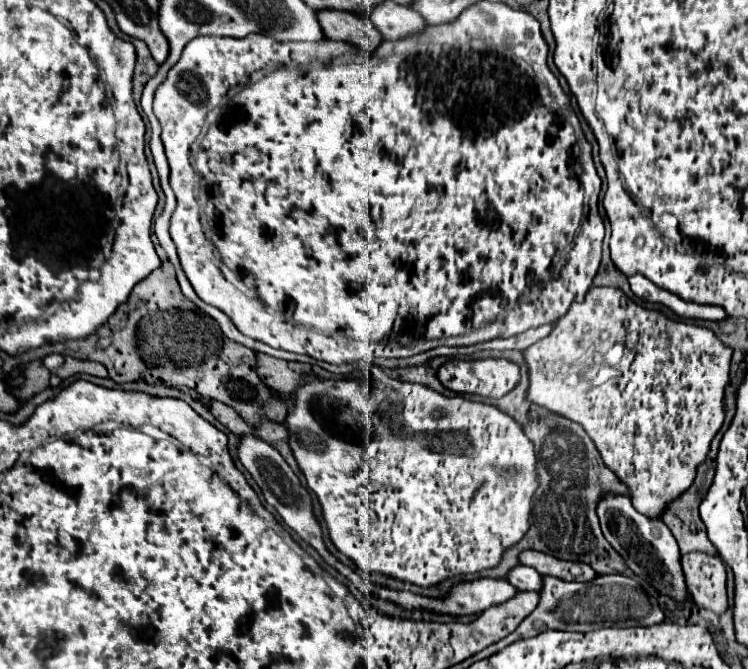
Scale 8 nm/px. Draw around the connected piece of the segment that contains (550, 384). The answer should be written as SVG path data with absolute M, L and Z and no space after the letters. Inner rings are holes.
M590 287L586 299L582 303L572 303L570 311L556 321L554 331L528 347L524 357L530 365L528 399L562 417L578 421L586 429L602 453L604 463L630 487L632 503L640 513L656 519L672 499L692 485L696 467L706 459L710 441L724 421L722 399L732 357L732 349L718 341L710 329L670 321L658 311L636 305L620 289ZM600 347L609 350L602 352ZM674 459L680 461L684 469L676 469Z

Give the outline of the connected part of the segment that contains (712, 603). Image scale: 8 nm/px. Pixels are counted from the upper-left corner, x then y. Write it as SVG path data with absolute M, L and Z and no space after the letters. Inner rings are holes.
M706 553L682 555L682 571L688 593L698 607L712 609L718 615L726 611L726 569L720 557Z

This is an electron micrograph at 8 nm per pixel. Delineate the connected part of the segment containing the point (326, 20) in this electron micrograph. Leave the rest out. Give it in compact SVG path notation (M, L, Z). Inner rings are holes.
M318 11L318 19L328 39L350 43L364 53L374 53L384 41L372 21L362 15L352 15L346 11Z

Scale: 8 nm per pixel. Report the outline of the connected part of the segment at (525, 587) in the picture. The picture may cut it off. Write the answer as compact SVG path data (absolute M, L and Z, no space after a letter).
M518 565L508 573L508 583L512 583L518 591L540 591L542 575L532 567Z

